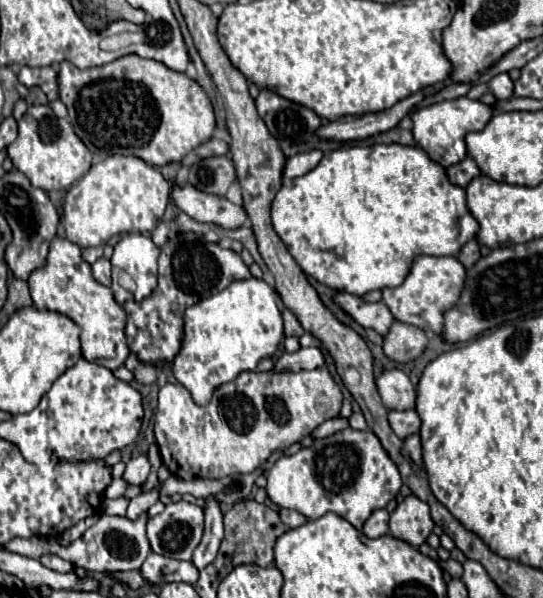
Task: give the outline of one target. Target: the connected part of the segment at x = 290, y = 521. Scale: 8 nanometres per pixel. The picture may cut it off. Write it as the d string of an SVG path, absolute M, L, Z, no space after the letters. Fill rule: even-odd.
M280 509L280 519L286 527L294 529L294 527L300 527L306 523L306 517L300 515L298 511L292 511L292 509Z

